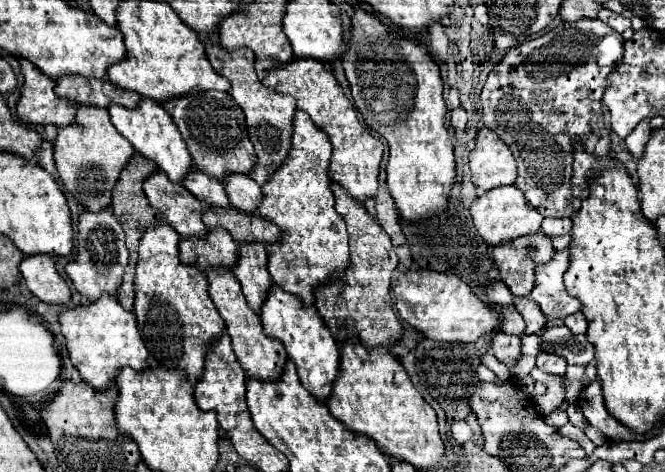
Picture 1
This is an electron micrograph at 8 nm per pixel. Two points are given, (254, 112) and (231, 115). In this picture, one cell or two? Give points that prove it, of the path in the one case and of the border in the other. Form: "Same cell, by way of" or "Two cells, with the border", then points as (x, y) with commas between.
Two cells, with the border (230, 92), (236, 104), (243, 110), (249, 137), (253, 142), (259, 162), (251, 171), (251, 174), (248, 175)

